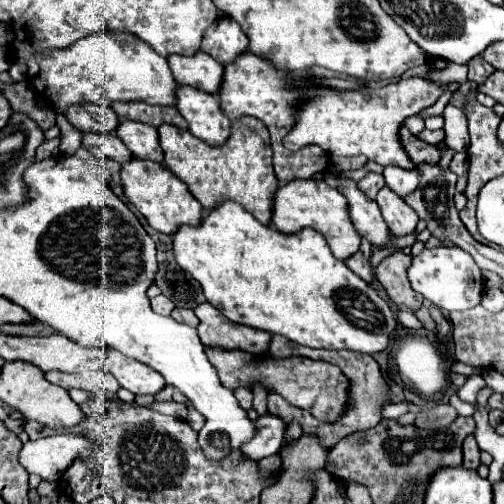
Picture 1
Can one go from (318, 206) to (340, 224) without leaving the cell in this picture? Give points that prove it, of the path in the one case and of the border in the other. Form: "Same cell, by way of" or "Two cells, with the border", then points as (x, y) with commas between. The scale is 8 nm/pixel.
Same cell, by way of (333, 210)

